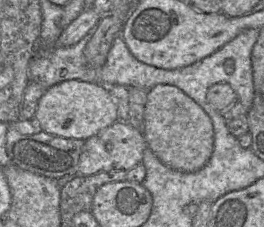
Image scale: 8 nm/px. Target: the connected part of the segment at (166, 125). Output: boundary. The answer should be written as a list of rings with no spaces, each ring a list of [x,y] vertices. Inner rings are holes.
[[[159,84],[147,94],[144,110],[144,138],[155,156],[167,167],[180,172],[196,172],[211,158],[213,124],[207,113],[181,89]]]

